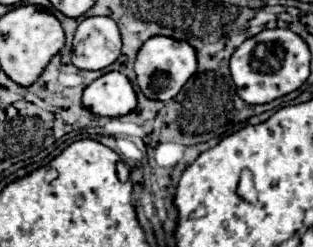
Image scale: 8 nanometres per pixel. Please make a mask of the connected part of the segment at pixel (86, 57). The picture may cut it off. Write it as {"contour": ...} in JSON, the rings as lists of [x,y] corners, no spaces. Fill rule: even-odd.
{"contour":[[[84,18],[74,34],[72,64],[80,70],[104,70],[120,56],[120,48],[120,30],[112,18]]]}

